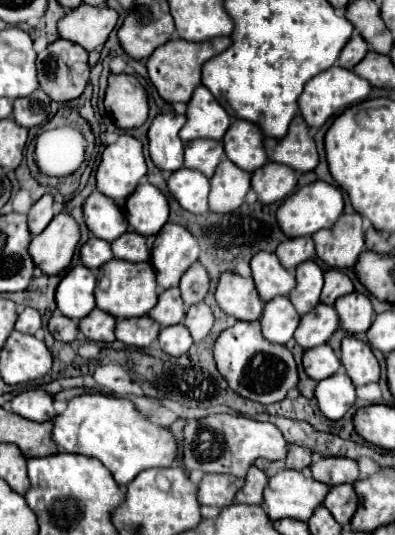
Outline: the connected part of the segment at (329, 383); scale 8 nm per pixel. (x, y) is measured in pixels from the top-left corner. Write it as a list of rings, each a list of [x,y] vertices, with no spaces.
[[[334,373],[316,385],[316,399],[328,419],[342,419],[356,401],[356,387],[346,373]]]

